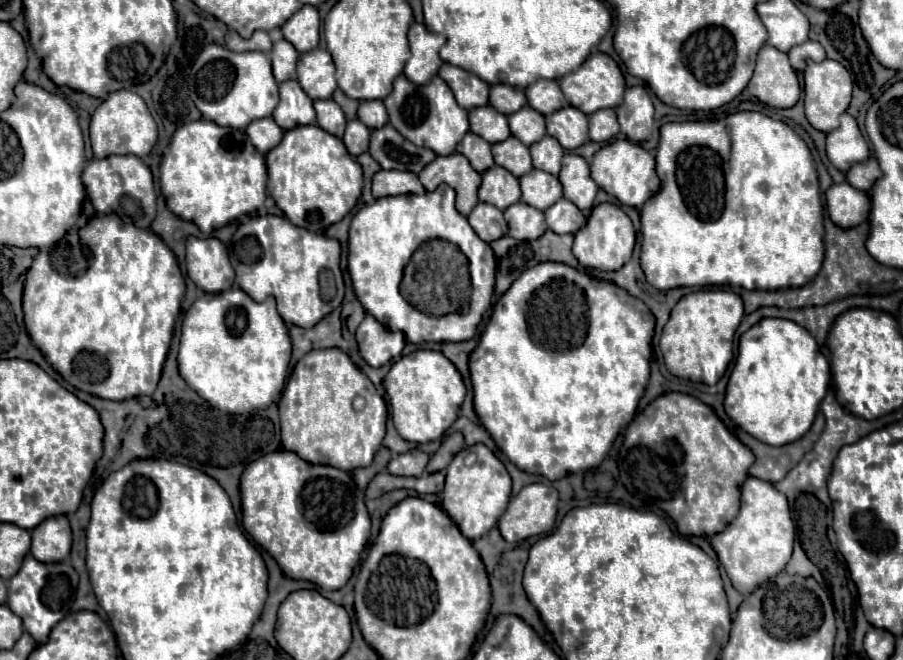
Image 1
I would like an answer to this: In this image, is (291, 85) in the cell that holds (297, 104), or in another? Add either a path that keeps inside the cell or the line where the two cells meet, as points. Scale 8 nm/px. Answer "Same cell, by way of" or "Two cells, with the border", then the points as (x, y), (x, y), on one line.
Same cell, by way of (291, 95)

